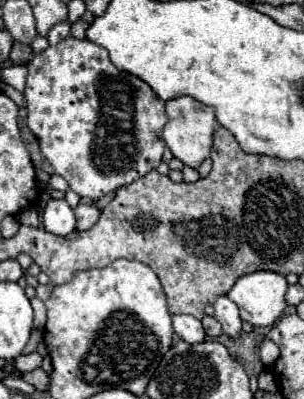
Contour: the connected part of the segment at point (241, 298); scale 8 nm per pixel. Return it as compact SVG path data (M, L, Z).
M253 272L241 276L227 296L237 304L241 320L253 326L273 326L287 302L287 280L275 272Z

